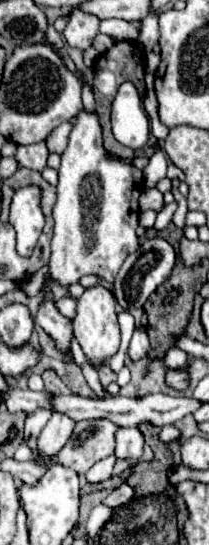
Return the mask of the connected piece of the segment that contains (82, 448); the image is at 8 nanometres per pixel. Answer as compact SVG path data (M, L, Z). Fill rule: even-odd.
M107 419L79 421L75 425L73 439L65 445L65 449L57 455L57 461L73 467L77 473L87 473L89 467L115 451L115 433L117 425ZM73 461L73 463L71 463Z

